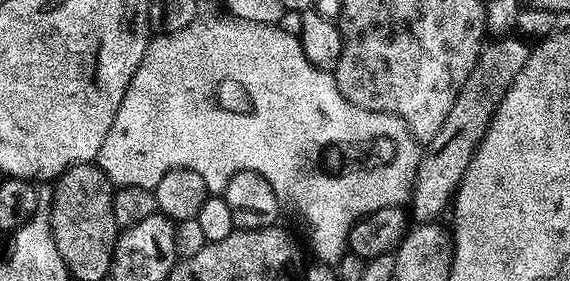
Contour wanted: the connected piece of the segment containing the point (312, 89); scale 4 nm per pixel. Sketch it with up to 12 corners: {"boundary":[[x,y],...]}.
{"boundary":[[279,24],[157,34],[98,165],[258,172],[323,263],[421,143]]}

